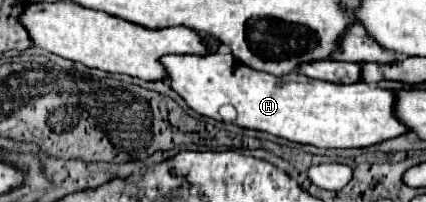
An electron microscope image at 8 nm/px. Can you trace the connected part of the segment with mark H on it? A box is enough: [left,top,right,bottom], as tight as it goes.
[161,50,407,148]

